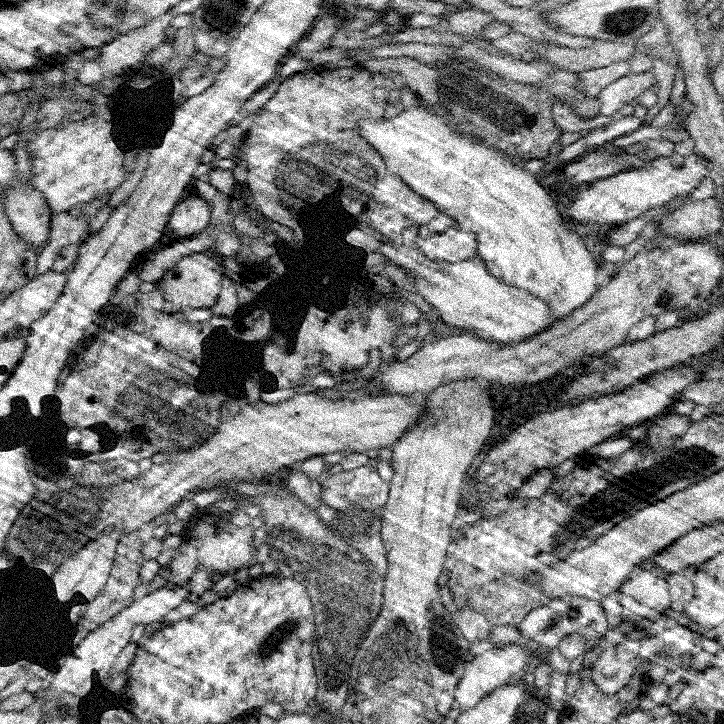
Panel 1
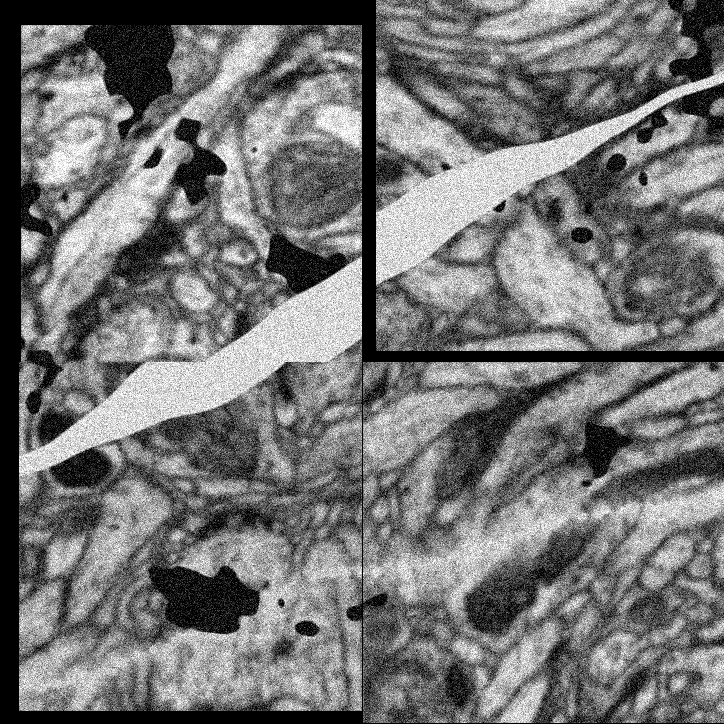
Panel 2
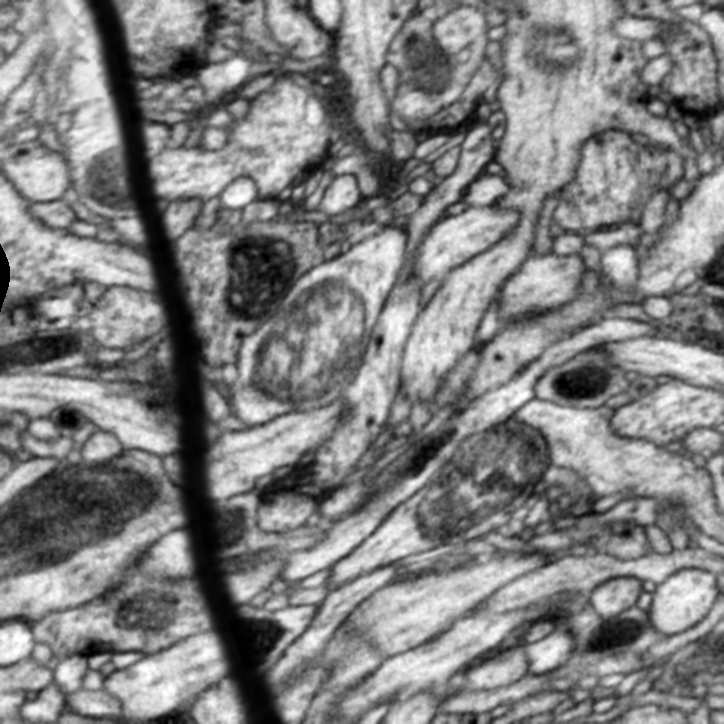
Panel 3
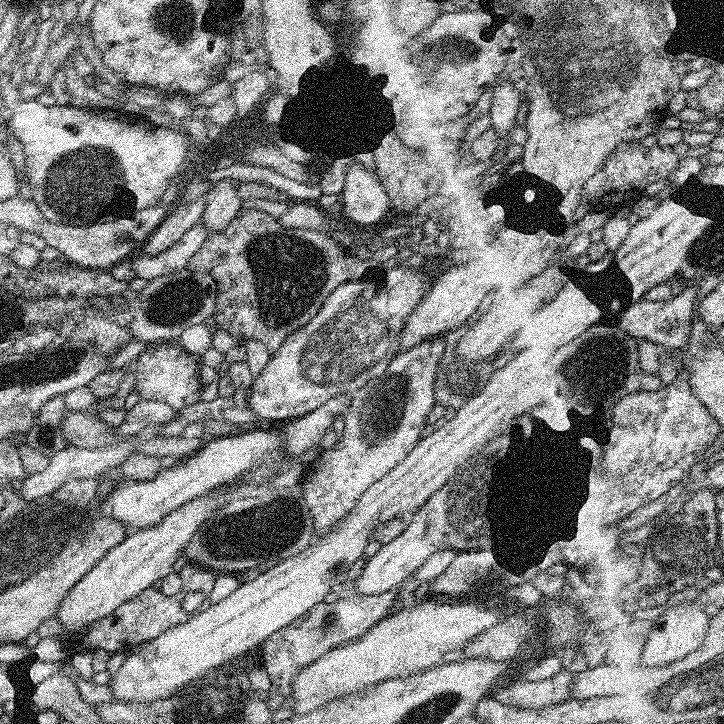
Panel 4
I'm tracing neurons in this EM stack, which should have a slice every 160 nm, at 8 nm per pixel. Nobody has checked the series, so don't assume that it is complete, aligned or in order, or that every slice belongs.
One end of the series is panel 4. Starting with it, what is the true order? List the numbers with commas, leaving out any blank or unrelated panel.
4, 3, 1, 2

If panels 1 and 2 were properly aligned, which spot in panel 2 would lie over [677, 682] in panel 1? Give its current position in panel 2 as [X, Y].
[667, 659]

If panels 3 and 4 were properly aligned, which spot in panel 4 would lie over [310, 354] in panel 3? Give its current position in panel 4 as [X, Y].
[346, 352]

